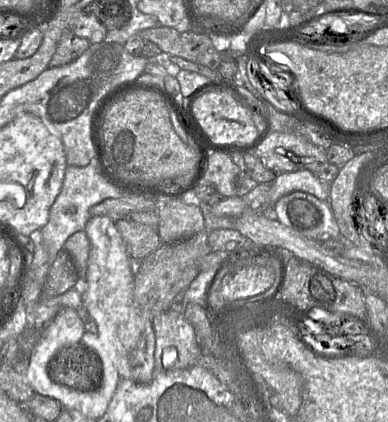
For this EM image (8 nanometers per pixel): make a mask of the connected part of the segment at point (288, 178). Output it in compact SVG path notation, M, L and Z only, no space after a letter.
M307 169L277 173L270 191L270 214L271 207L282 196L294 191L305 192L326 201L330 194L330 184L329 182L323 182Z

